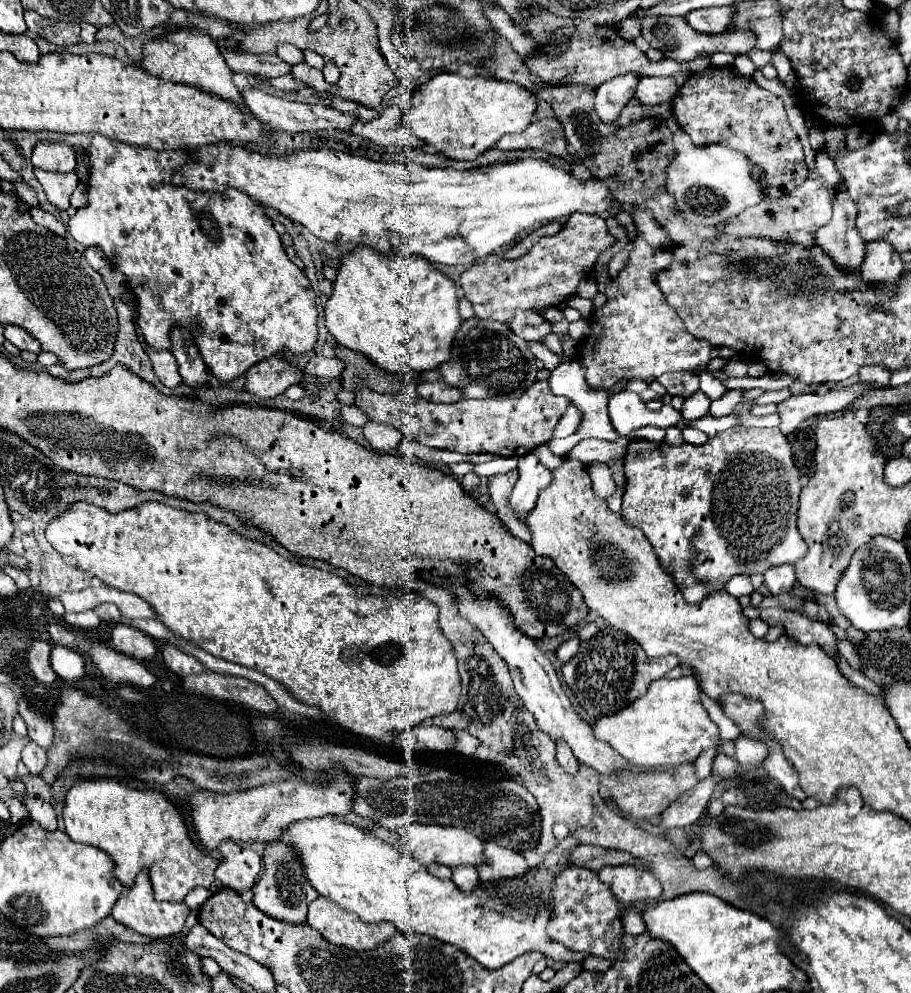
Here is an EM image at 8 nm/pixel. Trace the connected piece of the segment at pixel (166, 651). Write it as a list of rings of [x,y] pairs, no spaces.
[[[163,643],[162,652],[166,666],[182,677],[199,674],[206,670],[197,659],[182,652],[176,646]]]

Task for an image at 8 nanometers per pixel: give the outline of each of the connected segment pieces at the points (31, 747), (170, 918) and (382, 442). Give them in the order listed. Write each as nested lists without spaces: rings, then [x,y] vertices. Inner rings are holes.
[[[30,741],[22,751],[22,761],[32,775],[40,775],[42,767],[46,765],[46,751],[38,747],[34,741]]]
[[[146,869],[140,871],[140,875],[136,877],[134,885],[130,887],[130,891],[124,891],[120,895],[120,899],[116,901],[116,907],[112,909],[112,917],[118,923],[134,929],[136,933],[148,935],[152,939],[168,937],[172,933],[180,933],[184,929],[184,921],[186,921],[188,913],[190,913],[190,909],[184,903],[158,903],[154,899],[154,889],[152,889],[152,883],[150,883],[150,873]]]
[[[366,423],[364,425],[364,437],[374,449],[380,451],[392,451],[392,447],[398,447],[400,443],[400,433],[392,429],[390,425],[380,425],[380,423]]]

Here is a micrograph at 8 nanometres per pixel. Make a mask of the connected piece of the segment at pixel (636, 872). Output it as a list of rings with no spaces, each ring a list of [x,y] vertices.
[[[606,865],[598,871],[598,877],[602,883],[610,885],[610,891],[620,903],[658,899],[662,893],[660,881],[642,867]]]

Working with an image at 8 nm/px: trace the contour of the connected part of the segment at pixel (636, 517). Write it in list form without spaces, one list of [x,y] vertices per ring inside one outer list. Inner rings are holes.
[[[742,427],[742,429],[728,429],[724,433],[718,433],[714,437],[710,437],[704,445],[666,445],[662,443],[654,443],[654,441],[646,441],[646,439],[634,439],[628,445],[628,453],[624,457],[624,475],[626,475],[626,489],[624,489],[624,497],[622,497],[622,517],[640,527],[644,531],[644,535],[648,537],[648,541],[652,543],[660,565],[672,573],[680,585],[680,591],[684,593],[684,599],[688,599],[688,603],[698,603],[700,599],[704,599],[704,595],[708,595],[712,589],[720,589],[722,585],[726,585],[726,581],[732,575],[764,575],[768,569],[776,567],[776,565],[784,565],[784,563],[796,563],[796,559],[800,559],[806,553],[806,543],[800,539],[800,533],[796,529],[796,511],[798,511],[798,495],[800,495],[800,471],[796,469],[794,461],[792,461],[792,451],[790,451],[790,443],[788,439],[782,435],[780,429],[756,429],[756,427]]]

